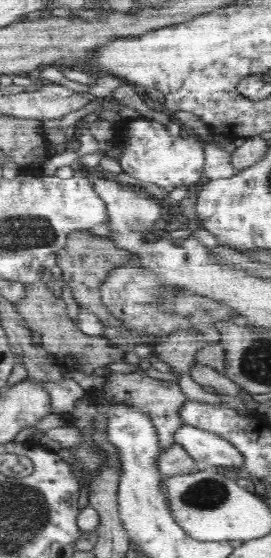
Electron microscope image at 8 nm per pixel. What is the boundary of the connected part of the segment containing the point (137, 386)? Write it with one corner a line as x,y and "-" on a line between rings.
139,372
128,374
112,373
111,375
107,375
105,380
107,380
107,383
105,383
101,389
89,389
89,392
97,392
97,394
101,394
105,400
109,400
109,402
117,402
127,404
127,406
141,408
151,419
155,430
157,430
159,446
165,450
171,447
174,443
176,429
179,429
179,426
184,424
181,416
179,416
179,408
190,399
181,392
179,384
169,380
154,379
151,378
151,376
148,377

